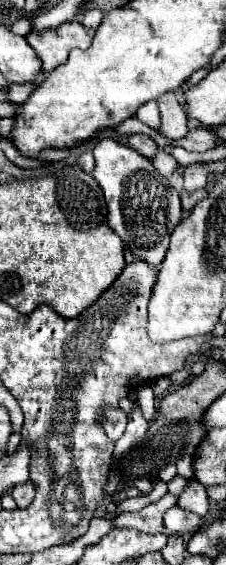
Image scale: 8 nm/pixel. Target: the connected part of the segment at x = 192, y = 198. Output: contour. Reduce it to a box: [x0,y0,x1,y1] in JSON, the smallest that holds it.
[180,189,208,211]

